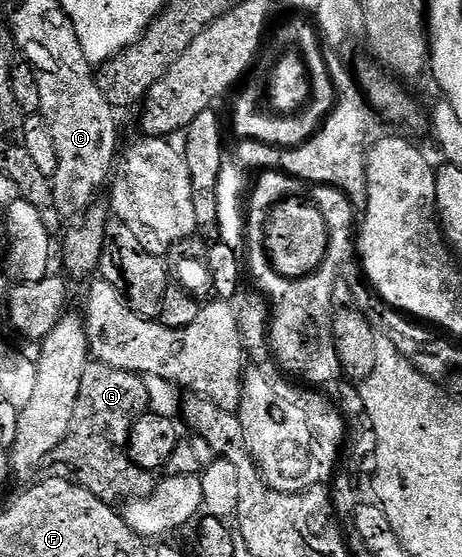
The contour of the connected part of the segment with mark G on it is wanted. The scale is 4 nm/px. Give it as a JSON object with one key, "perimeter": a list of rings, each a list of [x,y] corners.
{"perimeter":[[[88,361],[85,376],[81,376],[81,392],[73,408],[71,427],[65,440],[49,452],[46,473],[85,488],[108,504],[149,497],[155,490],[156,475],[135,466],[129,453],[132,426],[148,410],[147,392],[140,375],[106,366],[104,362]]]}

